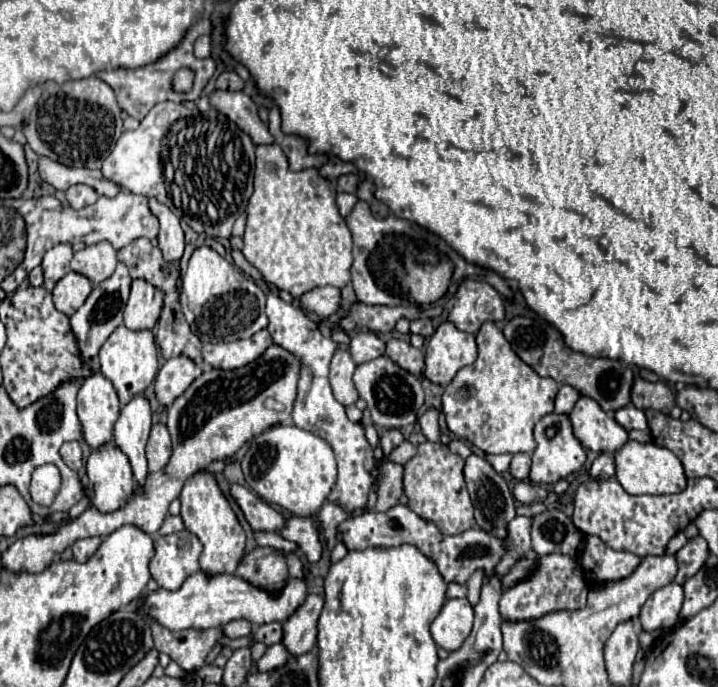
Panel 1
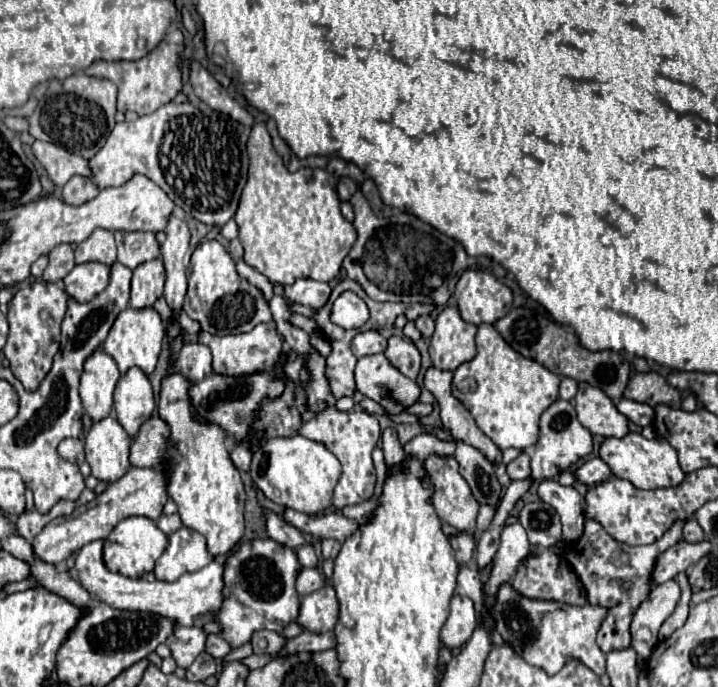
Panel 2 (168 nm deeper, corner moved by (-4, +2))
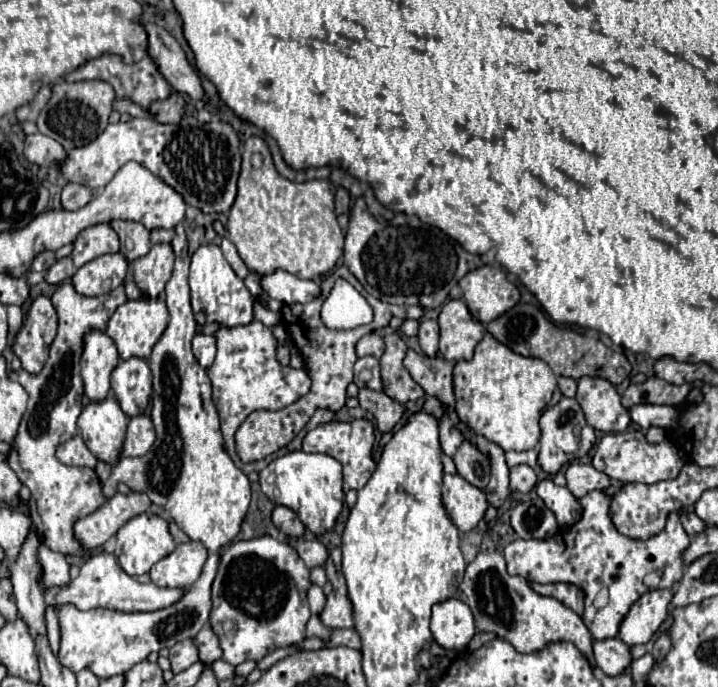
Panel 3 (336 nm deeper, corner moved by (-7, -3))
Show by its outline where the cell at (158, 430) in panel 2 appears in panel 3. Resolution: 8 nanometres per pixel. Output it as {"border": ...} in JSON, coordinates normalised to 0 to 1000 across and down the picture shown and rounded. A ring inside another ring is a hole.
{"border":[[[191,606],[180,611],[177,638],[169,664],[202,664],[216,643],[216,623],[208,606]]]}

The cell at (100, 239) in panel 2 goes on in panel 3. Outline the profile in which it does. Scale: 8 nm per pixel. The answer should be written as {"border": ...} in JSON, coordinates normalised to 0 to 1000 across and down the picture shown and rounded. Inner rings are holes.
{"border":[[[127,329],[116,335],[102,352],[102,381],[104,387],[116,387],[143,370],[166,367],[166,346],[155,329]]]}

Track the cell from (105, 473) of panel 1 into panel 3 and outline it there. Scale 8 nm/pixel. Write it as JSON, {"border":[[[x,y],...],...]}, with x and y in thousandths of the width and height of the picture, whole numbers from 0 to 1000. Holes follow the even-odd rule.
{"border":[[[152,576],[146,585],[127,585],[116,594],[107,623],[118,640],[118,649],[132,667],[152,678],[163,678],[169,670],[169,652],[174,643],[180,608],[166,594],[166,585]]]}

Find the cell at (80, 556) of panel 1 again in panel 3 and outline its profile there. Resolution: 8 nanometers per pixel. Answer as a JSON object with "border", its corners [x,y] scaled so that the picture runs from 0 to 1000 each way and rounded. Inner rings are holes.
{"border":[[[143,801],[127,803],[127,809],[118,815],[113,824],[113,833],[104,844],[99,844],[96,853],[88,856],[68,856],[63,865],[65,879],[71,876],[74,882],[99,876],[110,888],[127,888],[127,885],[152,885],[163,891],[216,891],[224,885],[235,885],[247,879],[255,870],[258,859],[255,856],[224,856],[216,850],[196,850],[185,838],[177,838],[169,824],[163,821],[157,806],[149,806]]]}

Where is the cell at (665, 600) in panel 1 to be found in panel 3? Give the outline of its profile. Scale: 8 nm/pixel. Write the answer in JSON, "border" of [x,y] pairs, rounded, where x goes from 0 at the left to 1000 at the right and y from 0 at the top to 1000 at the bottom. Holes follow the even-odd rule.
{"border":[[[907,859],[896,865],[876,888],[870,905],[865,905],[862,929],[873,940],[901,937],[918,911],[932,897],[932,879],[937,873],[937,859]]]}

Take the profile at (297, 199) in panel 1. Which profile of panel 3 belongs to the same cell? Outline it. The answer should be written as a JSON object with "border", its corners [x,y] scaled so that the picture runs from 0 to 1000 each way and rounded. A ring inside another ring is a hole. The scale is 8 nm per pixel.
{"border":[[[350,198],[338,210],[338,239],[336,239],[330,271],[333,271],[333,279],[330,279],[325,306],[319,306],[316,338],[319,338],[319,349],[330,358],[330,367],[347,393],[361,396],[366,402],[380,399],[383,393],[397,393],[408,402],[439,408],[467,390],[469,378],[478,370],[481,341],[472,332],[472,323],[467,314],[467,297],[464,297],[467,271],[461,262],[405,265],[394,259],[383,247],[383,239],[369,204],[361,198]]]}

